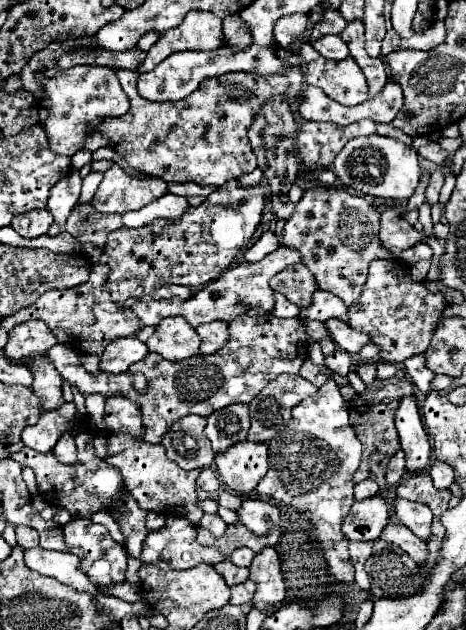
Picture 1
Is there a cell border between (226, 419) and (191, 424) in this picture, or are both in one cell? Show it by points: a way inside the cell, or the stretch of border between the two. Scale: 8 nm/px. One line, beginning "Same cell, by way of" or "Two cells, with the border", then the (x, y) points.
Two cells, with the border (207, 418), (207, 425), (204, 429), (204, 435), (206, 435), (206, 437), (210, 440), (212, 449), (214, 450), (214, 453), (216, 455)

